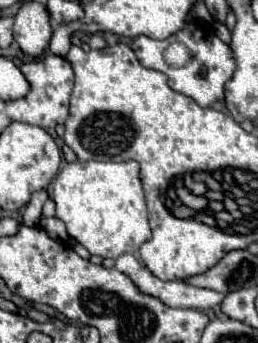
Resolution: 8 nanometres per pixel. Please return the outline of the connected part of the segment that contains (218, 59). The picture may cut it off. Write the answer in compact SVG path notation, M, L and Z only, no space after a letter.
M189 20L181 32L173 34L167 40L153 40L149 36L139 36L133 42L133 52L137 54L139 62L145 68L163 72L169 78L169 86L175 92L181 92L193 98L199 106L211 106L215 102L221 102L225 82L235 72L235 60L233 60L231 48L223 44L213 34L213 30L209 30L207 26L195 20Z

